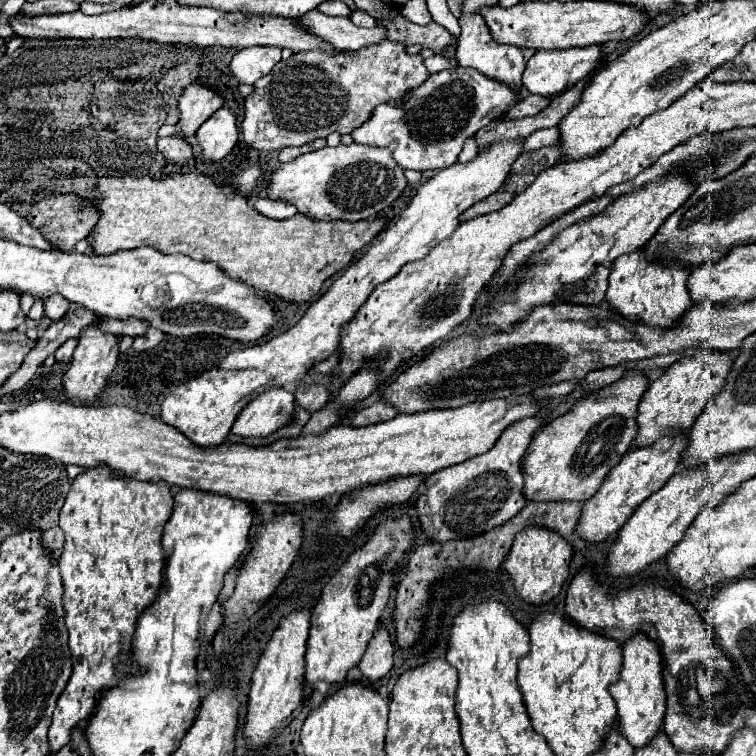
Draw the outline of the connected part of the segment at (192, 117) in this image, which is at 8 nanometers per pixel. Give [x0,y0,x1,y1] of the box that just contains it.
[175,84,223,140]

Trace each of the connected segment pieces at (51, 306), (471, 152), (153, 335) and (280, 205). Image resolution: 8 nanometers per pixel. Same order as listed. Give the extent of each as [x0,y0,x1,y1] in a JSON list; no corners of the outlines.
[[45,296,71,320],[459,138,479,162],[133,328,165,352],[255,198,297,220]]

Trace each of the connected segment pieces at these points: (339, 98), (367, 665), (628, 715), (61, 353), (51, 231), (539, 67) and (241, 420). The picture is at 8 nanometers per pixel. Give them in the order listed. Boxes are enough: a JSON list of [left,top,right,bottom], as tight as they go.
[[241,42,429,150],[359,626,395,682],[609,632,665,748],[55,338,77,362],[27,194,99,252],[523,46,603,98],[233,388,295,438]]

